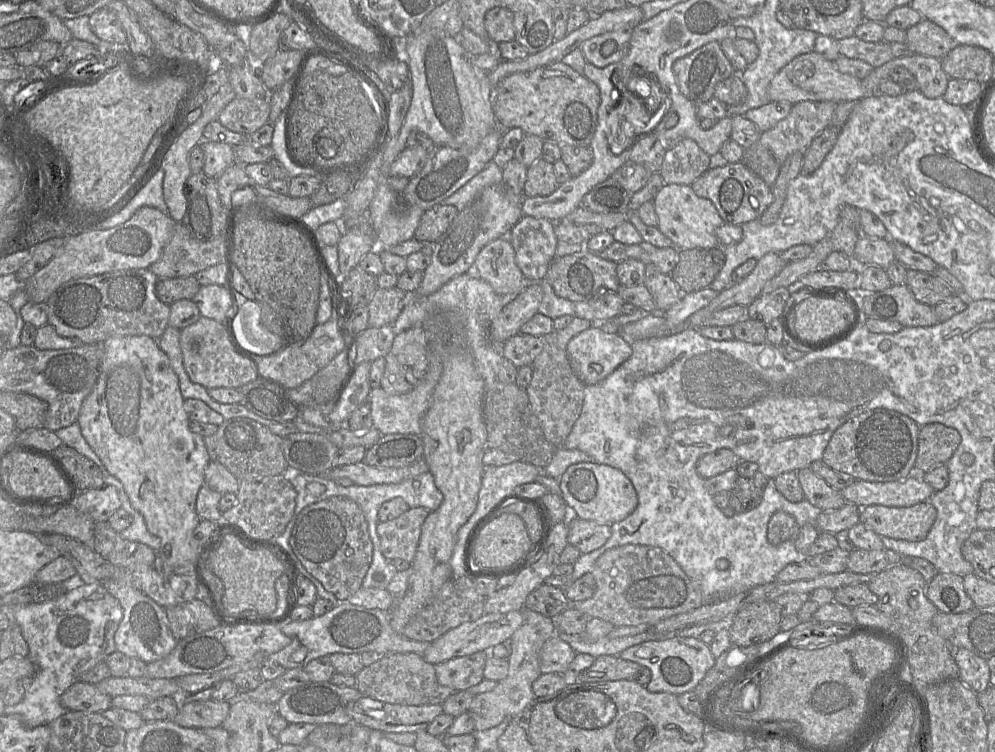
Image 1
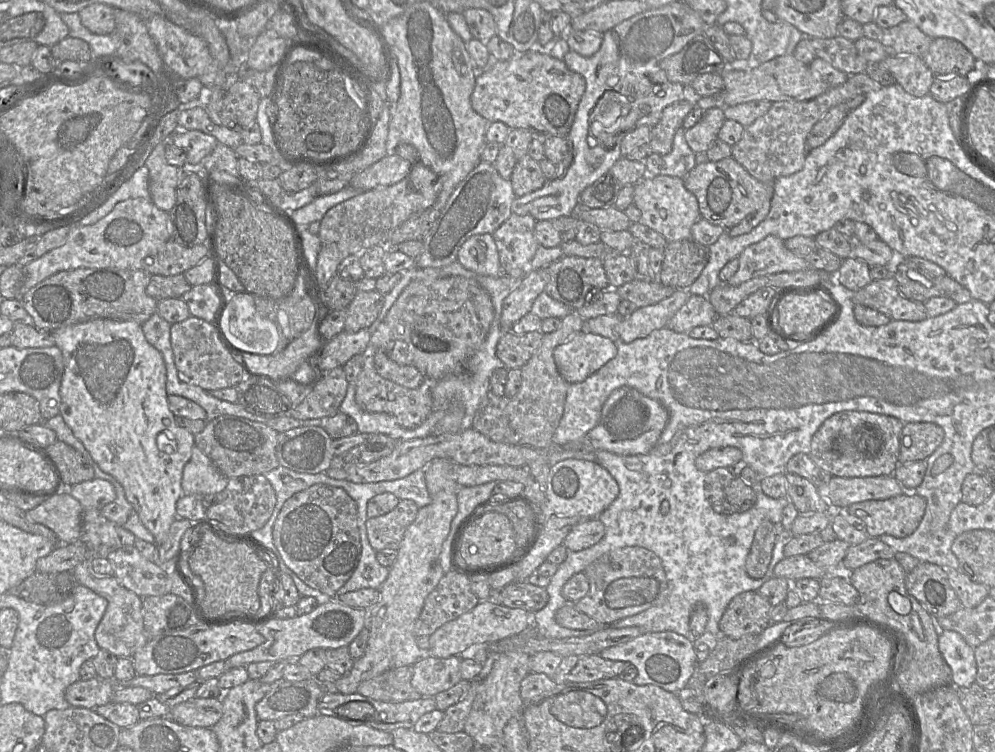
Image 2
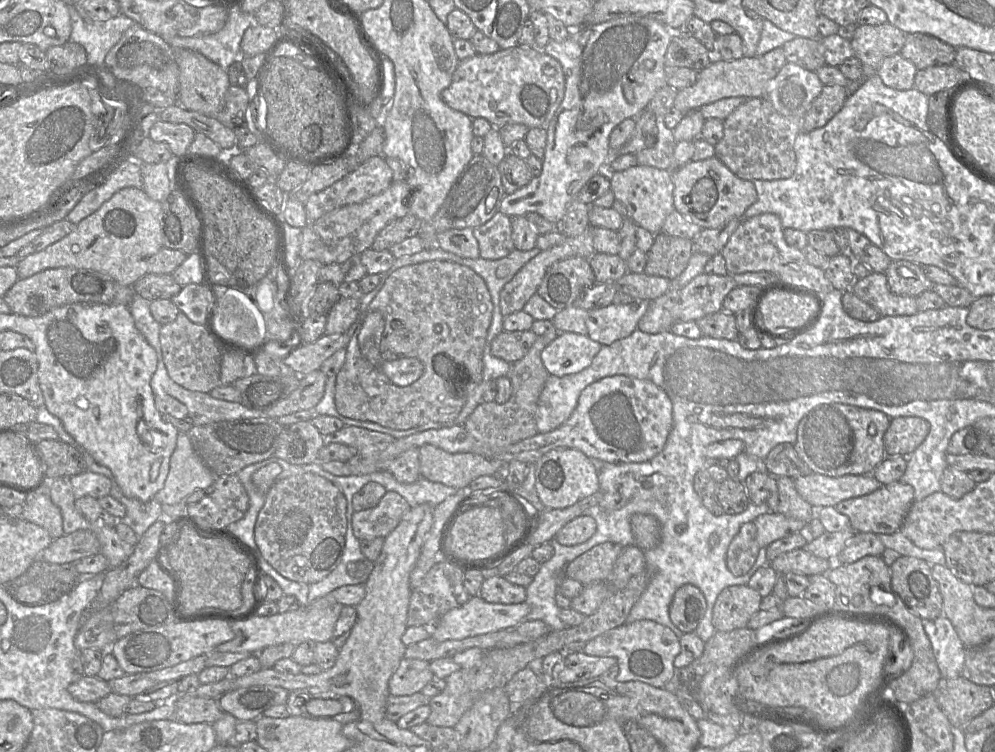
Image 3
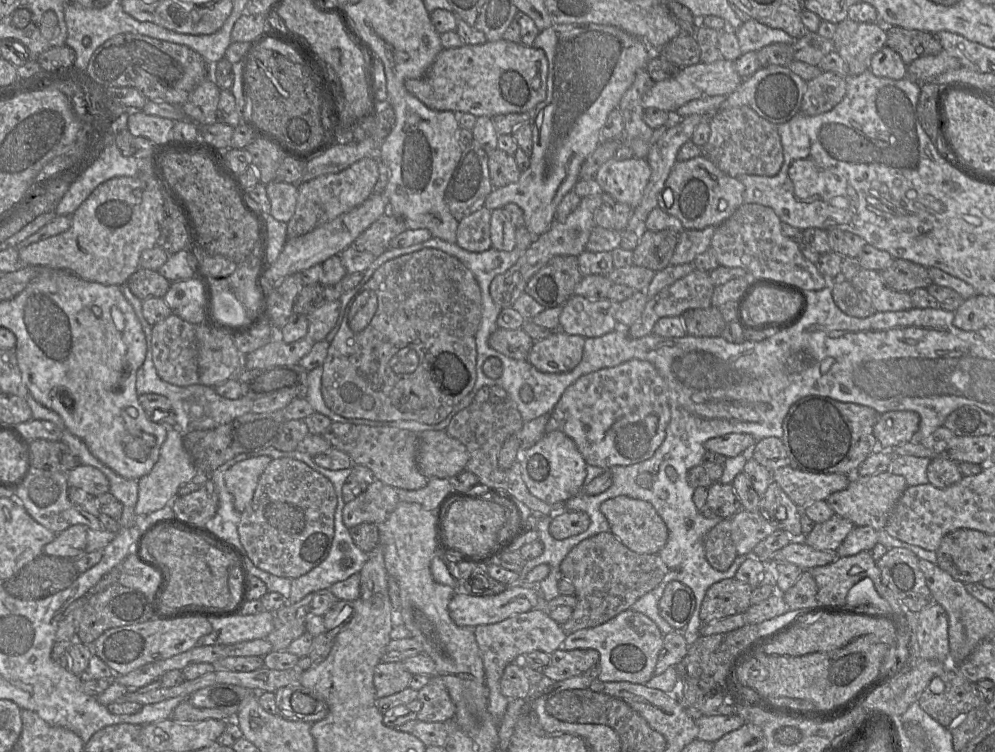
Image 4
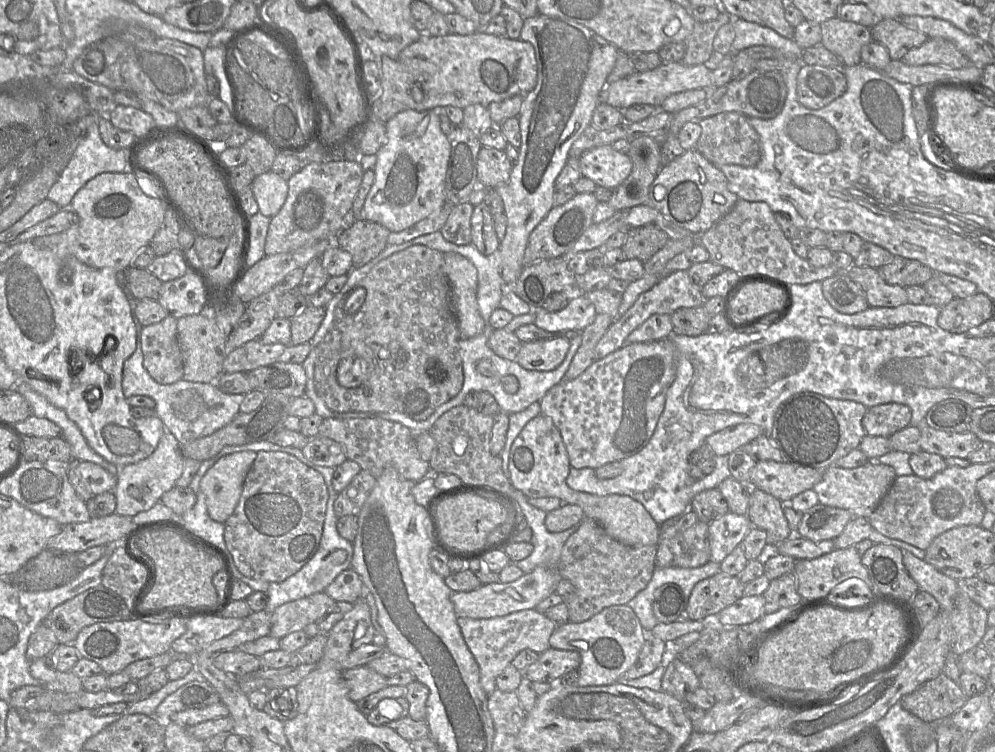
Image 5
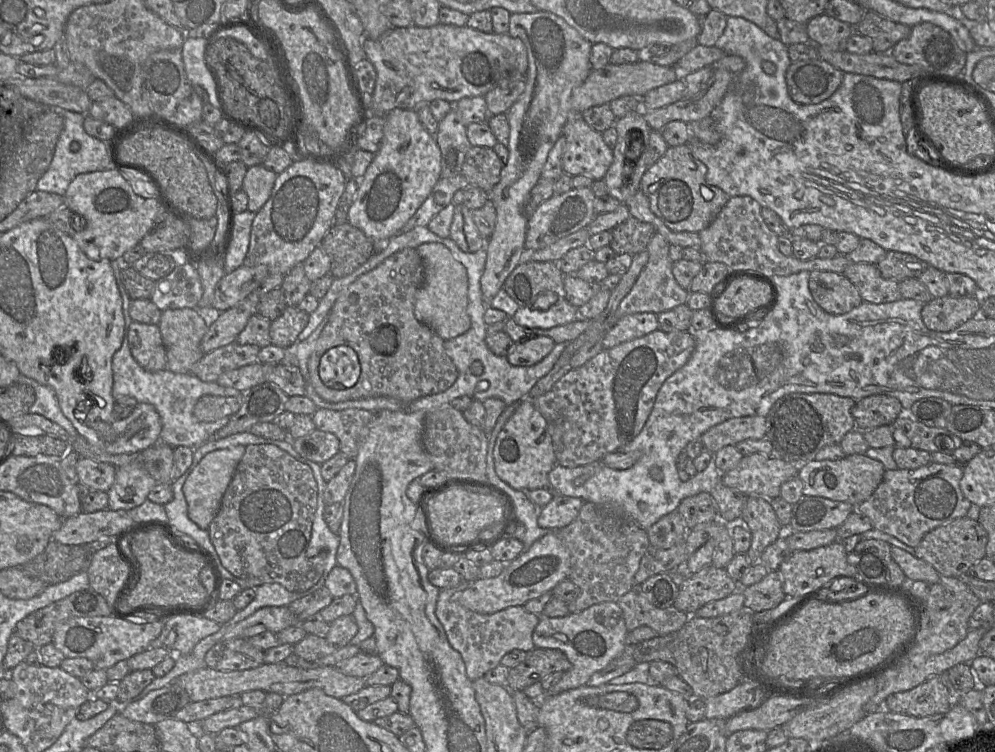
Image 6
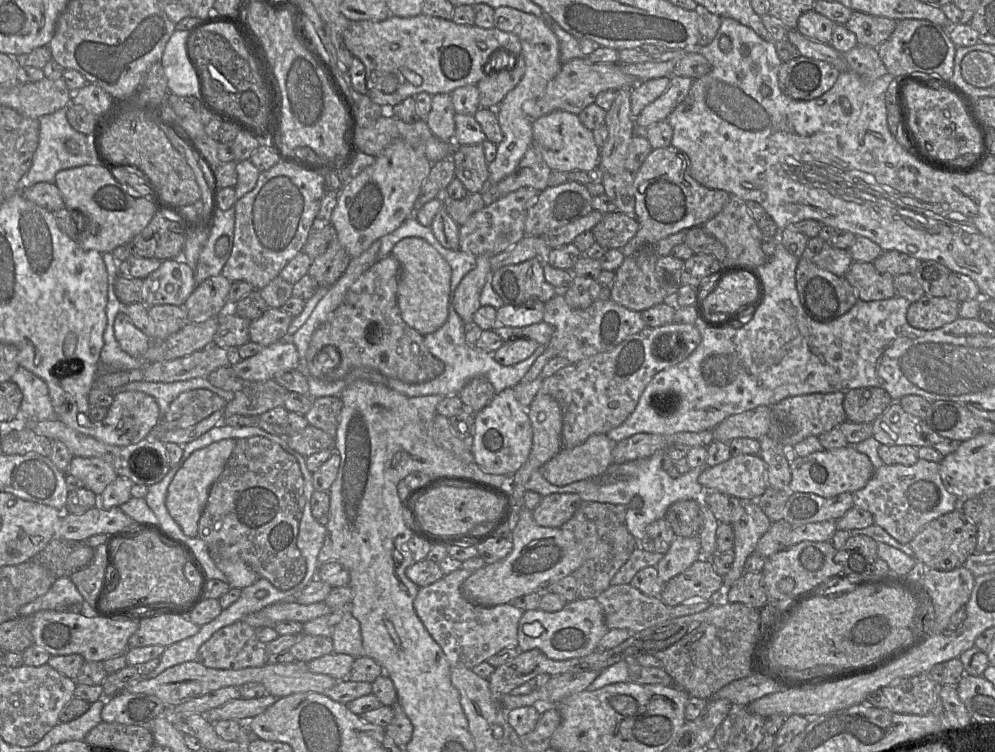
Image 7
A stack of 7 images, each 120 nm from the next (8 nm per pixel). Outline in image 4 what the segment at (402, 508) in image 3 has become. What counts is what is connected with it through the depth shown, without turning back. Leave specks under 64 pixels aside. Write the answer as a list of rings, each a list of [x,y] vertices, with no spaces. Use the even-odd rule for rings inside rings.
[[[375,479],[368,488],[343,507],[343,522],[350,529],[362,523],[384,522],[400,502],[396,489]]]

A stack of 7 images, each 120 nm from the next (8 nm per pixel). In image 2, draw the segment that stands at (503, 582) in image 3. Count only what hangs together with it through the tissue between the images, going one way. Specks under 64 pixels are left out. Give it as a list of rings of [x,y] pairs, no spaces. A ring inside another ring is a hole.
[[[513,581],[501,589],[491,588],[488,600],[495,604],[535,613],[546,606],[549,595],[544,587]]]

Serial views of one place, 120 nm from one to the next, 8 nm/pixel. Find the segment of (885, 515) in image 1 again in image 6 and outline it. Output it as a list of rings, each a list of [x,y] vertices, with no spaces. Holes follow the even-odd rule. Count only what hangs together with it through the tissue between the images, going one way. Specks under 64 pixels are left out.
[[[865,454],[846,455],[840,460],[813,460],[800,465],[798,477],[803,484],[803,494],[842,501],[858,506],[876,490],[886,469],[878,460]]]

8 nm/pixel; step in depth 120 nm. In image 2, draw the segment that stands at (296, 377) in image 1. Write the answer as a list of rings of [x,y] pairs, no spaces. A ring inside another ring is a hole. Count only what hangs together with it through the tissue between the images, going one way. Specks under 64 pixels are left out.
[[[312,323],[280,351],[268,355],[247,354],[241,363],[250,375],[264,375],[273,380],[292,378],[301,365],[315,358],[325,341],[319,334],[318,324]]]

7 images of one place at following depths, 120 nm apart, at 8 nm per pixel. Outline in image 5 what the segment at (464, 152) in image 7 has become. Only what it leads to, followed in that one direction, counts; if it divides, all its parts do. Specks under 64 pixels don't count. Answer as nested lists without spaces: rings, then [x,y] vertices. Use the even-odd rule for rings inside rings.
[[[482,146],[477,157],[478,185],[495,189],[509,180],[512,168],[504,151]]]

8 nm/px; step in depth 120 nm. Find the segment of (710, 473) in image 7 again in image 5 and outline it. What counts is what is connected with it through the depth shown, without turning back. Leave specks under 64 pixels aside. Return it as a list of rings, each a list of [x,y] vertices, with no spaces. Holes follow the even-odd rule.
[[[758,461],[750,472],[750,486],[789,503],[799,493],[813,489],[823,474],[824,471],[788,462]]]

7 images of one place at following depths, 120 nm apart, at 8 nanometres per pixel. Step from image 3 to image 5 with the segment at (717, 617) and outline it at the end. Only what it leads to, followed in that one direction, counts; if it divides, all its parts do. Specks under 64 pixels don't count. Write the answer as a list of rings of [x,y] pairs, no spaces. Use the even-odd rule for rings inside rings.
[[[722,571],[700,580],[688,597],[688,618],[702,620],[706,616],[718,614],[744,595],[745,584],[737,576]]]

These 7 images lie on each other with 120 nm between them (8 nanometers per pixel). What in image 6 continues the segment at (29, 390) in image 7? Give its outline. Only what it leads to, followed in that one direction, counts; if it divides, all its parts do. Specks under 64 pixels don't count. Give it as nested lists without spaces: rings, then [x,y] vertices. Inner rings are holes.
[[[22,373],[18,376],[16,383],[25,384],[33,389],[35,400],[29,409],[29,413],[42,415],[57,423],[70,436],[79,435],[71,421],[61,411],[55,392],[51,387],[43,385]]]

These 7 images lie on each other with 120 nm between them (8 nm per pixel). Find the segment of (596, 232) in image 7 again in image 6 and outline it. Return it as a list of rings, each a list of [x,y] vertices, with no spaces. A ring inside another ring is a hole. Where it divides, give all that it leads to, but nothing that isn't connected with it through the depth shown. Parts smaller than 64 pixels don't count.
[[[630,216],[612,229],[611,234],[609,246],[616,254],[634,256],[646,250],[655,230],[650,224]]]

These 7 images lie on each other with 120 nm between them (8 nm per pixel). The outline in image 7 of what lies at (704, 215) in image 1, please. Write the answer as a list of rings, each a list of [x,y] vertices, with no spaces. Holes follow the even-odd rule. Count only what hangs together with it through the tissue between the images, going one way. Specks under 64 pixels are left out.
[[[554,111],[533,121],[532,147],[536,149],[551,170],[568,173],[580,170],[595,173],[600,162],[600,148],[592,131],[587,129],[578,116],[566,111]]]

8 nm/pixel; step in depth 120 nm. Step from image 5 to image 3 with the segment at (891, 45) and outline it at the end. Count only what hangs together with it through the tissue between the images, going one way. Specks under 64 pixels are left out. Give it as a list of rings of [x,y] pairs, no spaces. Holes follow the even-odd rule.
[[[906,34],[905,43],[899,54],[920,70],[931,66],[954,64],[956,49],[927,34]]]

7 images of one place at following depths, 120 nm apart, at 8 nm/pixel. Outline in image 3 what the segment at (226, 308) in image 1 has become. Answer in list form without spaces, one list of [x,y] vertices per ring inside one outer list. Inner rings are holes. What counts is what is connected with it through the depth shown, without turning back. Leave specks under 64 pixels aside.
[[[188,284],[171,301],[190,321],[202,325],[210,319],[214,296],[211,289],[203,284]]]

